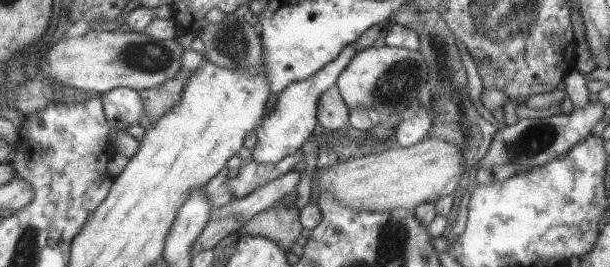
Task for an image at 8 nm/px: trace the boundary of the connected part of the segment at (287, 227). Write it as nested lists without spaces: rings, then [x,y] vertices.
[[[293,203],[273,204],[271,207],[254,214],[241,227],[241,234],[268,238],[284,251],[290,251],[291,245],[300,237],[299,209]]]

